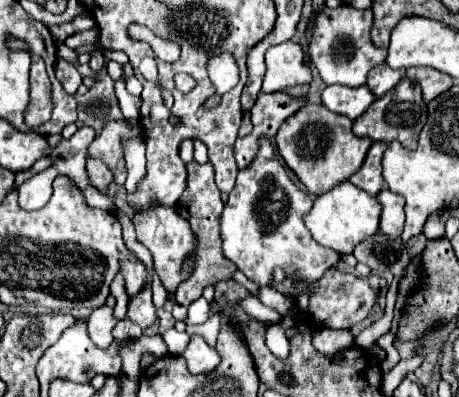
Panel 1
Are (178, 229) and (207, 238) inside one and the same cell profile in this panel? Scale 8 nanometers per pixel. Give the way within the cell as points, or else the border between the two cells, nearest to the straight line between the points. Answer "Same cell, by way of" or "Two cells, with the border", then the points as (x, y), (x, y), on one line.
Two cells, with the border (178, 286), (192, 275), (193, 269), (186, 265), (187, 261), (192, 259), (196, 253), (197, 236), (194, 234), (188, 220)

